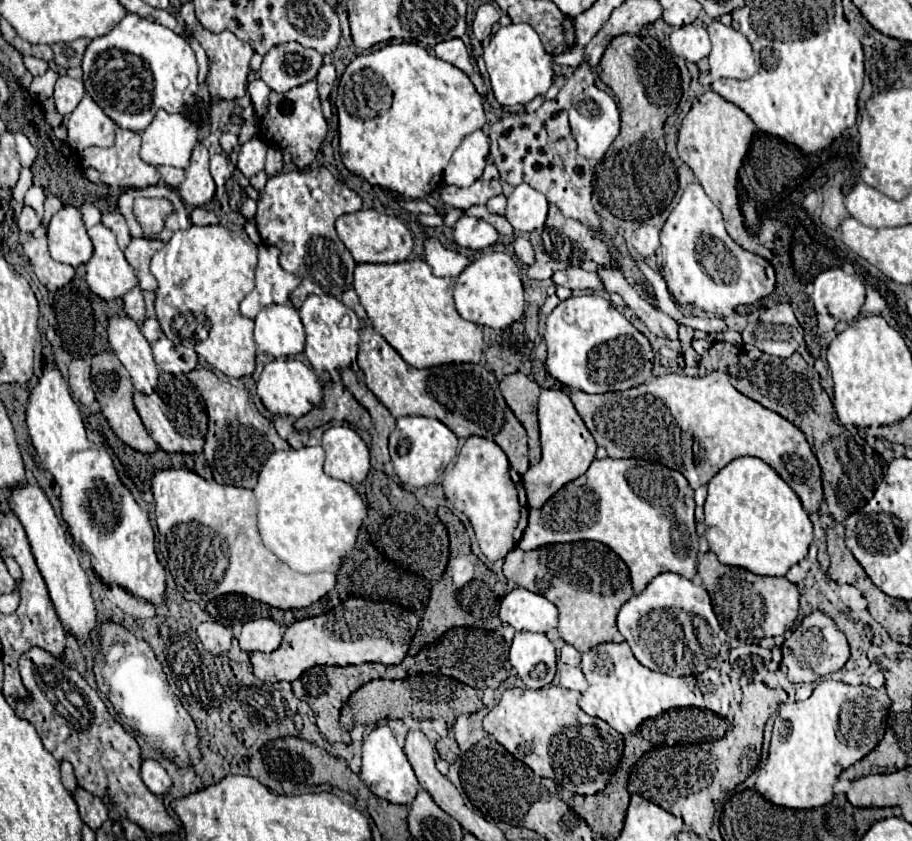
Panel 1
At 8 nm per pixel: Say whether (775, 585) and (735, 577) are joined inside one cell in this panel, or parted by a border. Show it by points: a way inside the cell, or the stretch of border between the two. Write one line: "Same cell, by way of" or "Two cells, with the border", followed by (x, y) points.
Same cell, by way of (754, 589)

